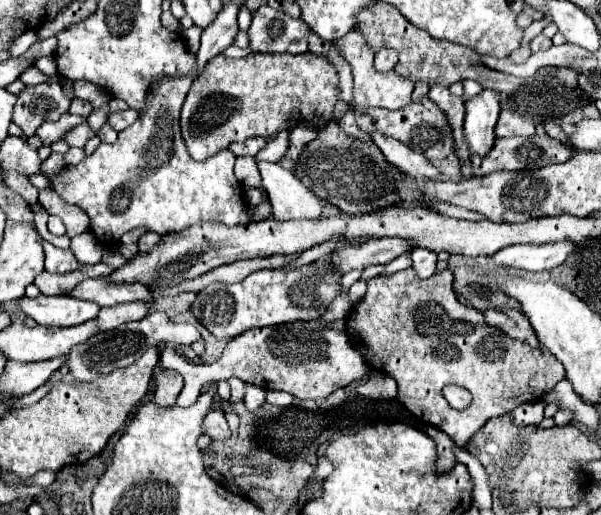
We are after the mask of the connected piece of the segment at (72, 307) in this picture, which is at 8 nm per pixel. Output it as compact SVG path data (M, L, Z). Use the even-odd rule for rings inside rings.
M44 296L38 298L20 298L20 310L34 318L42 326L74 326L82 324L86 320L92 320L98 316L100 306L86 302L86 300L74 300L72 296Z

